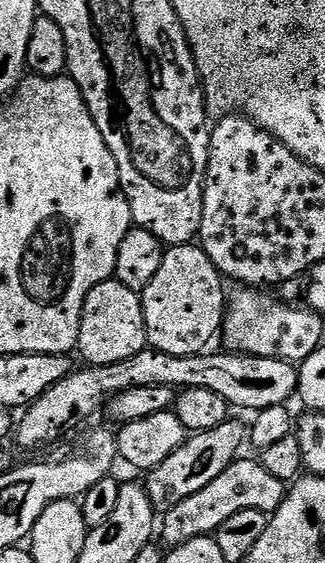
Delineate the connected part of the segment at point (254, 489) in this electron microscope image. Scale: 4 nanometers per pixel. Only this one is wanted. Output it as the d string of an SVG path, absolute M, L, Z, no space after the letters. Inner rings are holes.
M240 457L217 477L217 481L209 481L201 493L193 493L193 497L185 497L176 507L170 508L167 515L161 519L161 539L171 547L180 547L185 541L196 539L202 535L214 536L233 513L245 513L245 509L257 509L273 513L283 503L289 487L284 480L279 479L269 469L263 467L258 458L246 459Z

